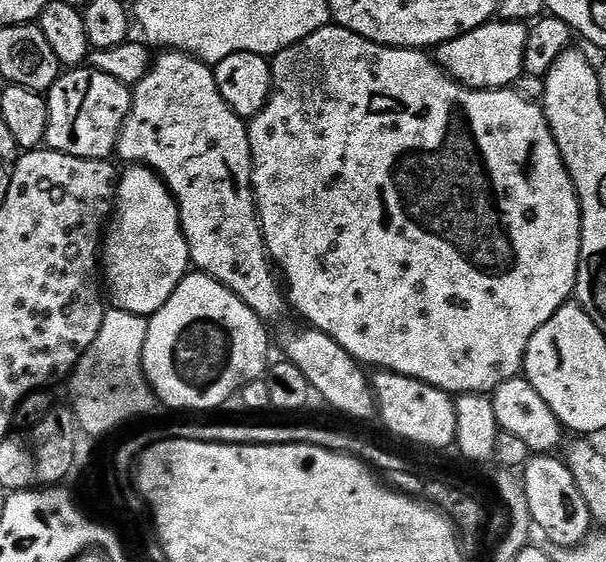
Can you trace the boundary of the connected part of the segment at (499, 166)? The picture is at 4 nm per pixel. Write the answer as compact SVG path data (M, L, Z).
M337 24L326 25L313 35L285 47L270 58L271 62L271 94L265 107L250 118L247 134L251 140L251 185L255 188L255 207L259 210L259 224L263 227L263 238L267 244L267 252L278 272L287 276L285 289L289 294L290 304L304 317L306 324L322 333L328 333L334 341L341 343L349 355L364 366L376 365L379 371L396 373L402 377L412 377L426 385L437 387L441 391L458 395L460 393L494 394L501 383L520 376L523 373L523 360L529 347L529 339L563 305L572 300L575 291L575 280L579 274L579 256L581 255L581 223L583 212L579 206L579 196L575 193L575 184L561 159L561 151L557 147L557 139L553 139L553 131L549 127L547 117L543 113L542 104L526 101L521 94L515 93L514 88L509 89L467 89L454 81L452 77L440 67L430 52L422 49L395 49L391 45L378 45L353 31Z

